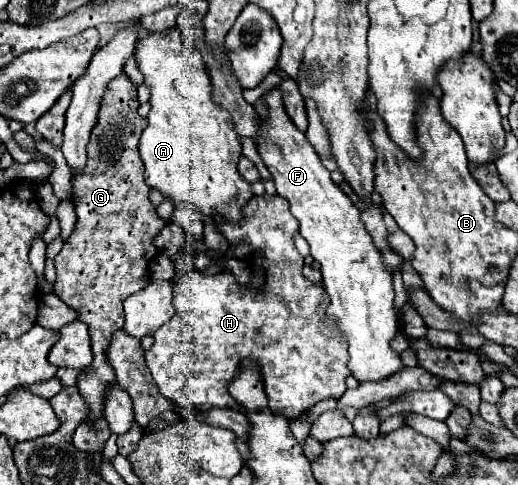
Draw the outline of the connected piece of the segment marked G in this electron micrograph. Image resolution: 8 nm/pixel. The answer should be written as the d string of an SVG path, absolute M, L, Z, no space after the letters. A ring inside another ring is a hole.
M123 73L121 77L113 79L109 83L109 89L103 97L103 105L99 109L99 121L91 131L91 139L87 143L87 165L83 167L81 173L73 175L71 185L73 185L73 195L71 201L75 205L77 213L77 223L69 239L63 243L61 253L55 257L55 269L57 269L57 279L55 279L55 295L73 307L79 313L79 321L83 321L89 327L91 335L91 347L93 347L93 363L89 365L87 375L79 377L77 387L79 393L83 393L85 401L91 405L91 417L89 421L101 417L101 401L105 387L115 381L115 373L109 367L105 359L105 349L107 341L111 339L111 333L117 329L123 329L125 315L123 315L123 299L145 289L149 285L149 255L147 249L157 249L153 245L153 239L157 233L167 225L159 215L155 205L149 201L149 191L151 187L145 185L145 167L139 157L139 137L147 125L145 119L137 115L137 91L133 89L131 81Z

